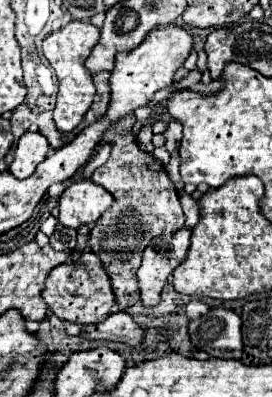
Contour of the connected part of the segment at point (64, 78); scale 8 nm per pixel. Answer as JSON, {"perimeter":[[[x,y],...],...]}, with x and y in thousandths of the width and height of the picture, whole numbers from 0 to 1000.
{"perimeter":[[[265,50],[235,71],[176,86],[162,96],[154,131],[162,131],[169,151],[184,156],[184,166],[206,176],[213,212],[221,212],[213,242],[206,242],[206,272],[199,272],[199,307],[206,307],[206,322],[221,322],[228,332],[272,327],[301,307],[316,277],[338,262],[346,212],[338,212],[338,186],[324,181],[324,171],[309,161],[338,131],[338,111],[360,106],[360,96],[368,96],[368,76],[346,60],[324,60],[301,50]]]}

